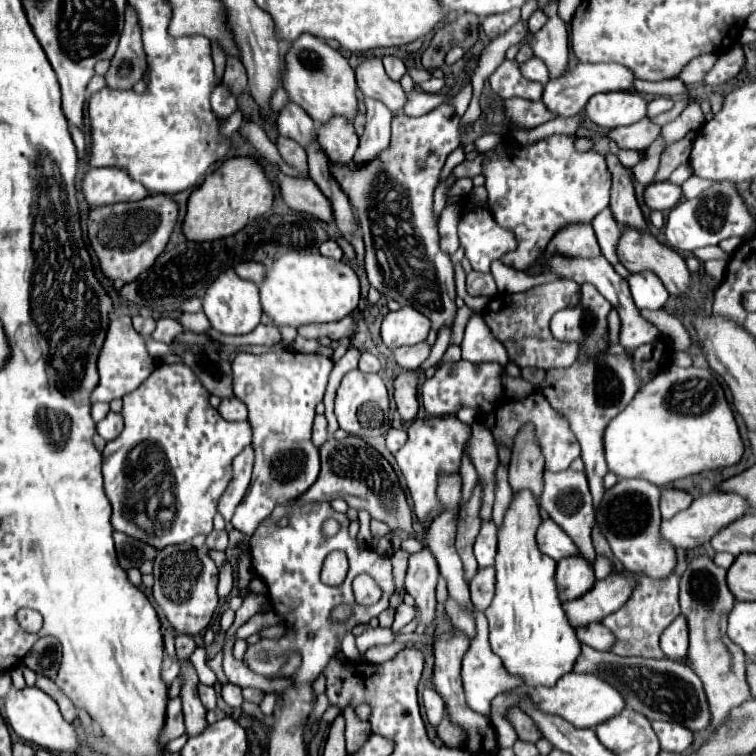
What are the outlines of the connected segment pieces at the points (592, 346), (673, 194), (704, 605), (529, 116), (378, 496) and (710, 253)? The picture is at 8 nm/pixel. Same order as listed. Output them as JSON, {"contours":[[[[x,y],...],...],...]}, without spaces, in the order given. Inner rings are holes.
{"contours":[[[[583,284],[579,306],[567,308],[553,316],[551,320],[553,336],[565,342],[579,342],[581,354],[579,354],[579,360],[569,368],[547,370],[547,378],[541,384],[543,388],[541,392],[551,402],[555,412],[559,412],[569,422],[569,428],[573,430],[573,434],[577,436],[581,444],[581,460],[585,464],[585,476],[589,480],[595,510],[599,508],[603,494],[605,494],[603,476],[609,472],[607,462],[605,462],[605,450],[603,450],[605,428],[623,410],[623,406],[627,406],[633,400],[639,388],[639,380],[631,366],[631,358],[613,356],[605,352],[605,348],[609,346],[609,340],[607,340],[609,310],[611,306],[599,294],[599,290],[593,284]]],[[[653,182],[645,188],[645,204],[651,210],[671,210],[681,200],[681,188],[671,182]]],[[[695,556],[679,582],[681,612],[689,622],[689,666],[703,680],[705,694],[711,706],[711,728],[719,726],[733,706],[749,698],[745,680],[745,654],[727,638],[727,616],[735,604],[725,582],[725,568],[719,568],[711,556]]],[[[509,98],[503,102],[503,108],[505,108],[505,118],[509,122],[509,126],[515,126],[515,128],[535,128],[551,118],[555,118],[555,114],[551,114],[543,102],[527,102],[523,98]]],[[[347,436],[345,440],[329,438],[321,448],[321,474],[317,482],[301,496],[303,502],[313,500],[335,500],[345,498],[351,508],[367,510],[371,518],[389,524],[391,530],[399,530],[409,534],[411,532],[411,508],[407,504],[405,492],[399,486],[397,474],[391,464],[363,438]]],[[[703,246],[703,248],[695,248],[693,256],[697,260],[713,260],[713,258],[727,258],[727,254],[719,248],[719,246]]]]}

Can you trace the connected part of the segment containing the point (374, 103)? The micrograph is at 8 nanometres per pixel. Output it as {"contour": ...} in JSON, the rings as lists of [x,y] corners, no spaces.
{"contour":[[[365,98],[365,132],[361,136],[359,148],[355,152],[355,162],[369,162],[371,158],[377,158],[381,150],[389,146],[391,140],[391,110],[379,100]]]}

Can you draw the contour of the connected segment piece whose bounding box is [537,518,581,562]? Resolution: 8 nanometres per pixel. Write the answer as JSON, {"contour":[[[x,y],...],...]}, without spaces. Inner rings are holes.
{"contour":[[[543,520],[539,530],[537,530],[537,544],[539,550],[547,556],[551,556],[553,560],[561,560],[561,558],[569,558],[569,556],[579,556],[579,548],[575,546],[575,542],[555,524],[549,520]]]}

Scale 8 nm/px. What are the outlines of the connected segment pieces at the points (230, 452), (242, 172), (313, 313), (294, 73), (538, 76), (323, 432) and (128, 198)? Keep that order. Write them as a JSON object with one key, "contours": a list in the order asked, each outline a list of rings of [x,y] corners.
{"contours":[[[[159,364],[153,374],[131,394],[123,396],[125,430],[103,450],[105,494],[113,506],[111,526],[131,538],[137,538],[155,550],[169,544],[191,542],[197,534],[213,530],[217,502],[233,480],[233,458],[251,444],[249,422],[227,422],[209,404],[209,392],[187,364]]],[[[253,158],[225,160],[211,172],[203,184],[187,198],[187,212],[183,220],[183,236],[191,242],[213,242],[237,234],[245,224],[265,214],[273,204],[273,192],[263,168]]],[[[291,248],[281,256],[259,286],[263,312],[273,318],[275,324],[301,326],[305,322],[335,322],[349,316],[359,302],[359,278],[355,270],[319,252],[301,252]]],[[[301,34],[285,54],[285,74],[283,88],[291,102],[299,104],[313,122],[327,122],[331,116],[345,116],[349,120],[355,118],[357,112],[357,96],[355,96],[355,72],[349,62],[341,56],[341,52],[329,48],[323,40]]],[[[529,58],[527,62],[519,64],[519,70],[521,70],[521,76],[527,78],[527,80],[533,80],[533,82],[541,82],[541,84],[547,84],[549,82],[549,74],[547,74],[547,66],[543,66],[543,62],[539,62],[539,58]]],[[[315,416],[313,424],[313,444],[321,446],[327,440],[327,420],[325,416]]],[[[91,168],[81,180],[81,194],[89,206],[107,206],[117,202],[135,202],[149,196],[143,186],[131,182],[119,168]]]]}

